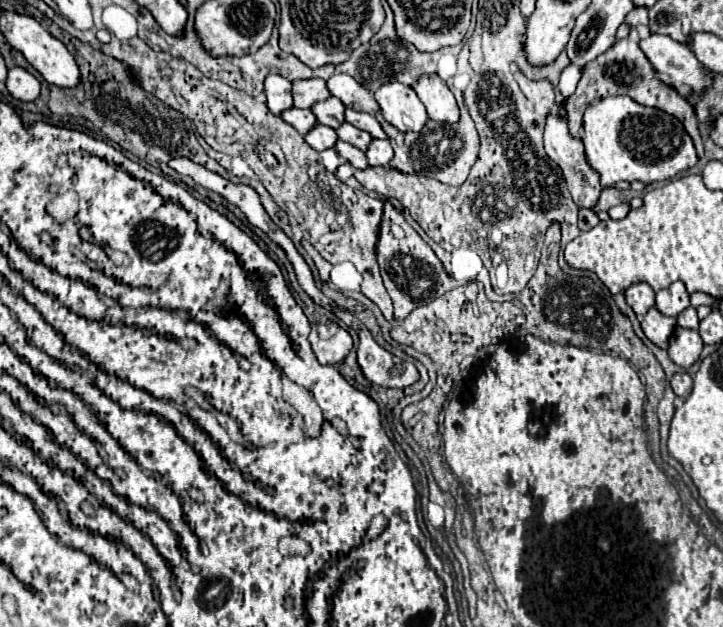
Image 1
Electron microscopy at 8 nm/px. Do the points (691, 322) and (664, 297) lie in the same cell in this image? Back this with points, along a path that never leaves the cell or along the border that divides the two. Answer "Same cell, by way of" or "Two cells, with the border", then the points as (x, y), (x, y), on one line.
Two cells, with the border (677, 317), (678, 314), (680, 314), (680, 312), (683, 312), (686, 308), (689, 308), (691, 305)

